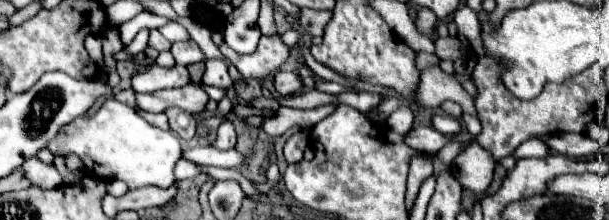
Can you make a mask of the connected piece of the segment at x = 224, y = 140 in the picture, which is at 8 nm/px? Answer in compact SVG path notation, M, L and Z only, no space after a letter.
M223 122L219 126L219 132L217 132L217 138L215 142L211 144L213 148L217 150L229 150L229 148L235 148L235 142L237 142L237 134L235 134L235 126L233 122Z

